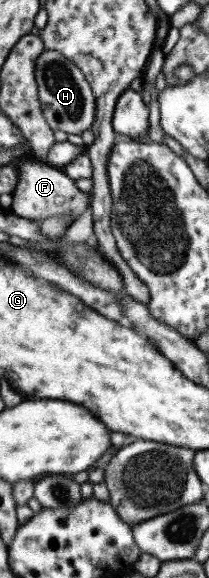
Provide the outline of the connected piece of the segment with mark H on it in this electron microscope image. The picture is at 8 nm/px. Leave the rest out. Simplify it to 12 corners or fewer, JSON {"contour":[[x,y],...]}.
{"contour":[[35,59],[39,107],[53,131],[81,135],[95,117],[89,83],[72,61]]}

